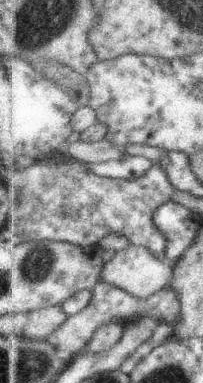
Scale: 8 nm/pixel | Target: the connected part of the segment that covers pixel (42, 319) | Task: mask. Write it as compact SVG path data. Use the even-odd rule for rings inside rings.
M51 306L30 313L24 337L30 340L47 340L54 331L65 323L68 313L62 306Z

